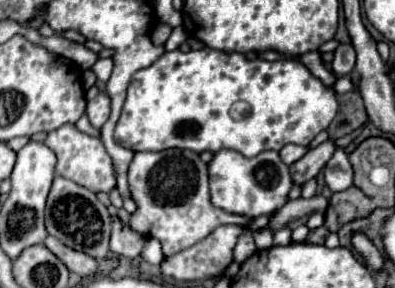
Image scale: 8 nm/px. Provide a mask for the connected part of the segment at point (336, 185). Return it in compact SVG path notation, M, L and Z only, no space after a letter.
M338 148L334 156L328 160L328 164L324 166L324 180L332 192L342 192L352 186L354 170L344 148Z

